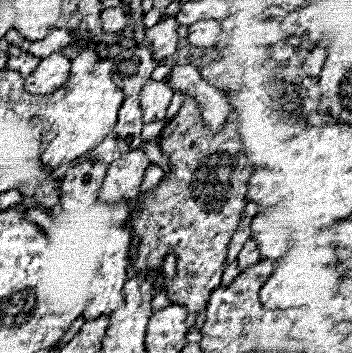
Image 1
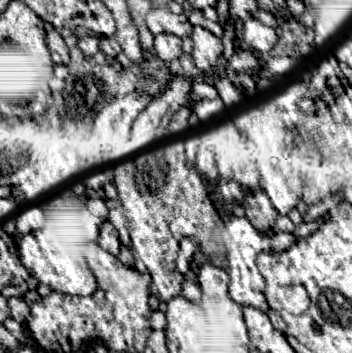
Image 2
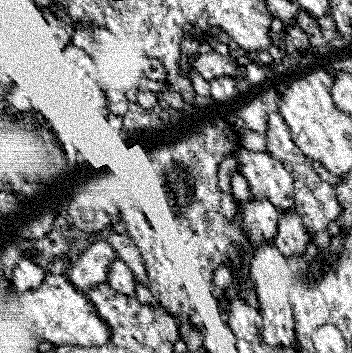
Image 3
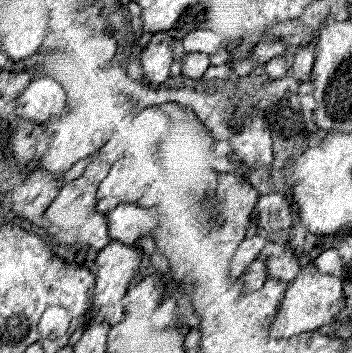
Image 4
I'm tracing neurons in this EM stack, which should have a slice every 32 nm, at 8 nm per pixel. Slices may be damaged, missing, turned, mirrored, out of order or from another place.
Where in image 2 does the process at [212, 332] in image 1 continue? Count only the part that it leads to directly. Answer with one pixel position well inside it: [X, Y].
[118, 313]

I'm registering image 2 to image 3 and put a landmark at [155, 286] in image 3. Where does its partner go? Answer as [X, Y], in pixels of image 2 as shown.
[137, 244]

